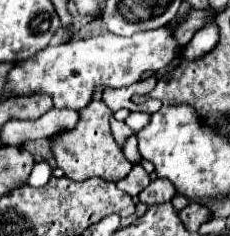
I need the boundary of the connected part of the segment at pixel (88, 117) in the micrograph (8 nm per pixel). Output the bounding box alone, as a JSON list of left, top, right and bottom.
[49,100,131,182]

